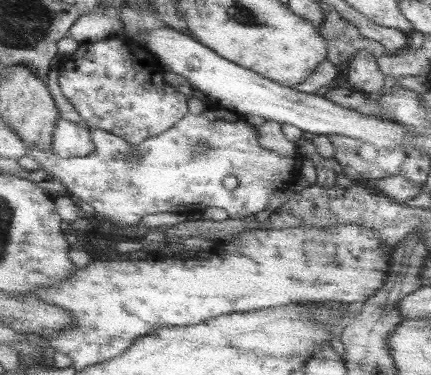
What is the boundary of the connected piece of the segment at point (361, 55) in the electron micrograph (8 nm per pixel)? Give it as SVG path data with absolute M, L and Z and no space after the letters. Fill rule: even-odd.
M358 51L346 67L346 85L360 93L372 96L389 85L388 79L380 71L377 58L366 51Z

